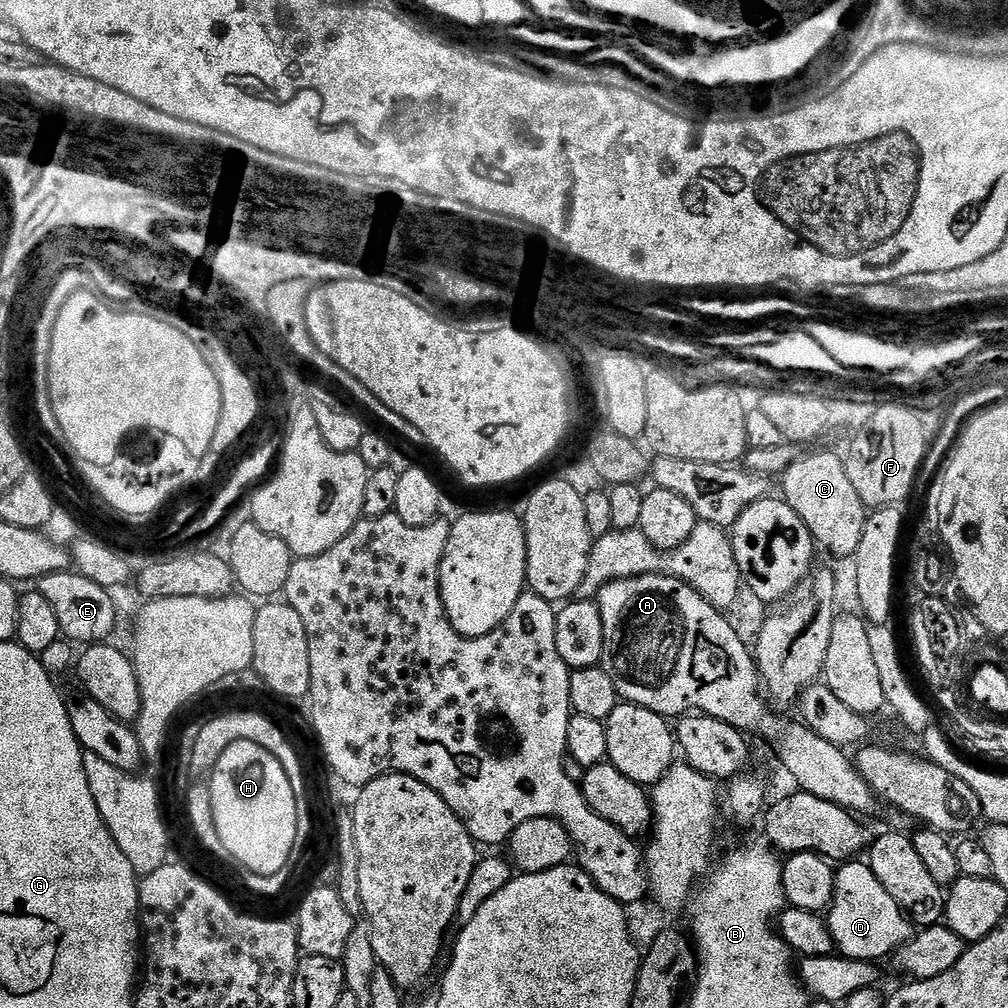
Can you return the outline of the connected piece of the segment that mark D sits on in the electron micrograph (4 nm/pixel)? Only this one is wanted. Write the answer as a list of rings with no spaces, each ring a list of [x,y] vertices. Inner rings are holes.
[[[844,862],[836,868],[836,889],[832,895],[832,902],[826,912],[828,928],[836,943],[836,952],[845,956],[848,960],[866,960],[880,962],[883,956],[891,957],[893,953],[903,947],[914,935],[914,925],[900,907],[895,898],[878,882],[878,878],[868,867],[867,863]]]

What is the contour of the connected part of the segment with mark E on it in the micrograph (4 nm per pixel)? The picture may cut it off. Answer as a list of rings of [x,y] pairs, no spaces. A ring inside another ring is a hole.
[[[76,570],[55,572],[38,581],[38,590],[54,606],[54,614],[58,614],[61,633],[65,637],[77,640],[80,646],[91,646],[104,642],[116,628],[116,604],[112,601],[113,593],[97,582],[81,575]]]

